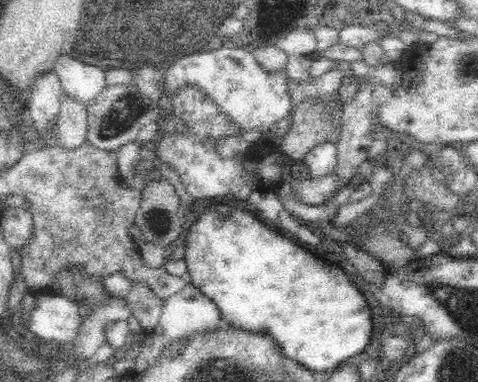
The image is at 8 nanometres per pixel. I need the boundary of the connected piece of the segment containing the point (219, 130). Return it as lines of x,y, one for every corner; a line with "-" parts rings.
185,84
179,90
168,94
170,106
174,115
189,126
189,134
177,134
172,131
172,125
168,125
164,130
157,134
153,140
156,146
149,155
144,155
141,162
133,164
135,177
143,179
148,176
155,168
153,159
157,158
171,170
175,170
185,184
185,190
189,196
195,200
216,200
216,202
228,202
248,205
248,198
252,190
275,190
282,180
282,158
287,157
280,148
279,144
270,144
264,139
259,139
253,146
251,145
246,153
237,154
234,158
221,158
215,150
215,142
227,136
237,136
245,130
238,127
238,124
231,120
228,114
217,106
214,100
211,100
198,86
194,84

